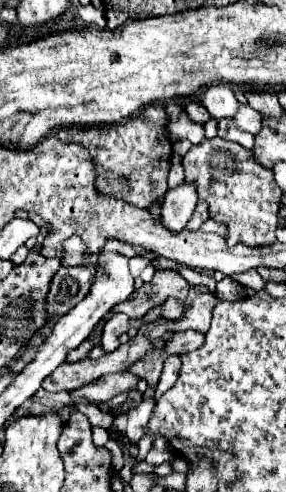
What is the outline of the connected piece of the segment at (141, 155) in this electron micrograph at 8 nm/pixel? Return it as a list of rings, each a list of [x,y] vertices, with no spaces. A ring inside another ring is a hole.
[[[164,105],[148,107],[136,117],[116,125],[102,125],[88,143],[92,151],[98,179],[96,187],[114,199],[122,199],[134,207],[150,209],[156,201],[162,201],[168,191],[168,169],[172,157],[172,143],[168,139],[168,115]],[[154,109],[154,111],[150,111]]]

